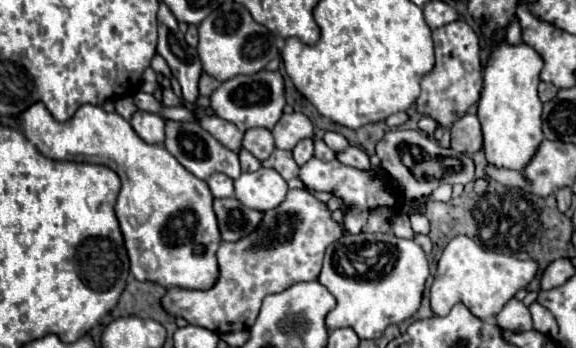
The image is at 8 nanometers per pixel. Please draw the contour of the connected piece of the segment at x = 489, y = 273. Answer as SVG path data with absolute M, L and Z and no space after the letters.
M454 236L444 248L434 282L430 288L430 306L436 316L446 316L454 304L462 302L480 320L494 318L504 304L536 276L536 264L532 260L518 260L508 254L498 254L482 248L468 236Z

